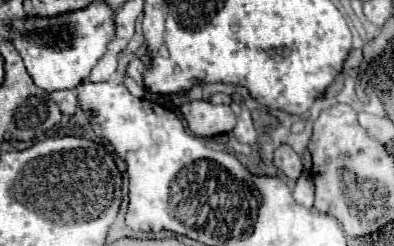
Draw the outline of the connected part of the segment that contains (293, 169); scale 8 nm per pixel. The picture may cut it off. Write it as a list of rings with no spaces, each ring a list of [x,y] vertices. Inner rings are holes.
[[[280,145],[276,149],[274,165],[278,167],[278,171],[282,175],[286,175],[292,181],[296,181],[300,177],[300,173],[302,173],[302,161],[300,161],[300,157],[288,145]]]

